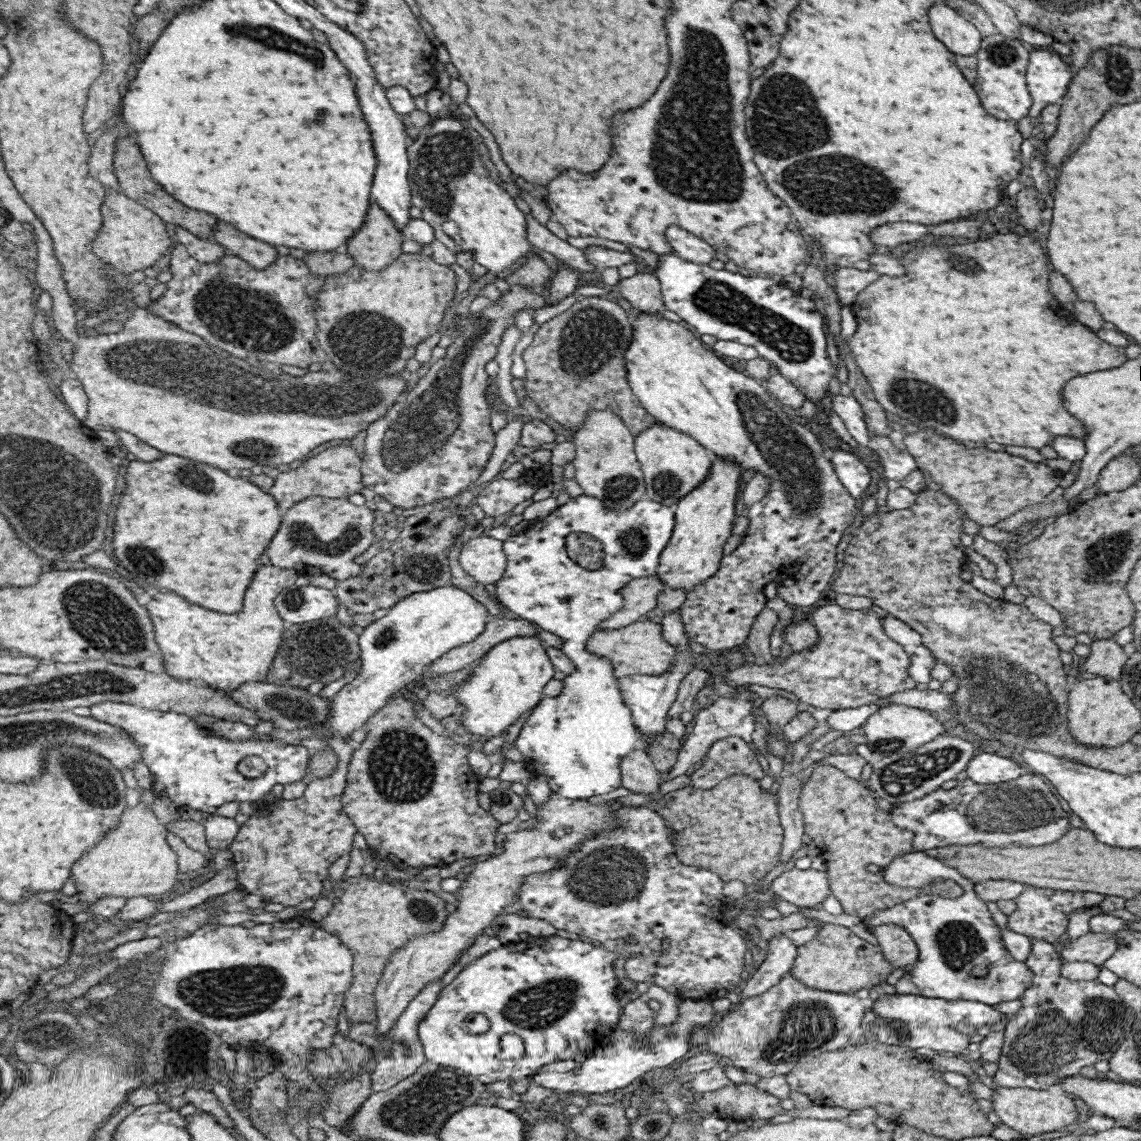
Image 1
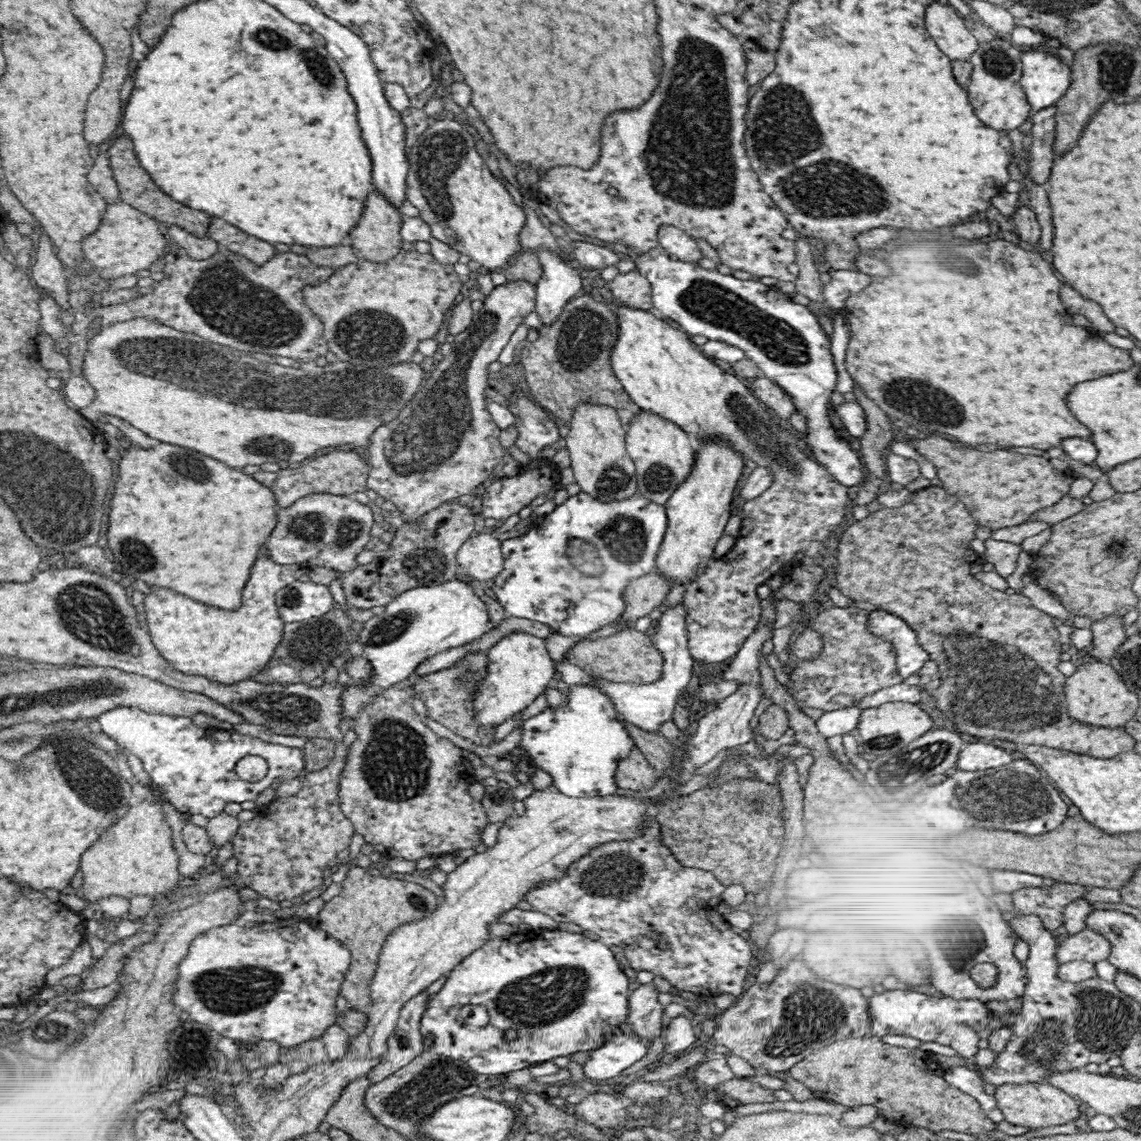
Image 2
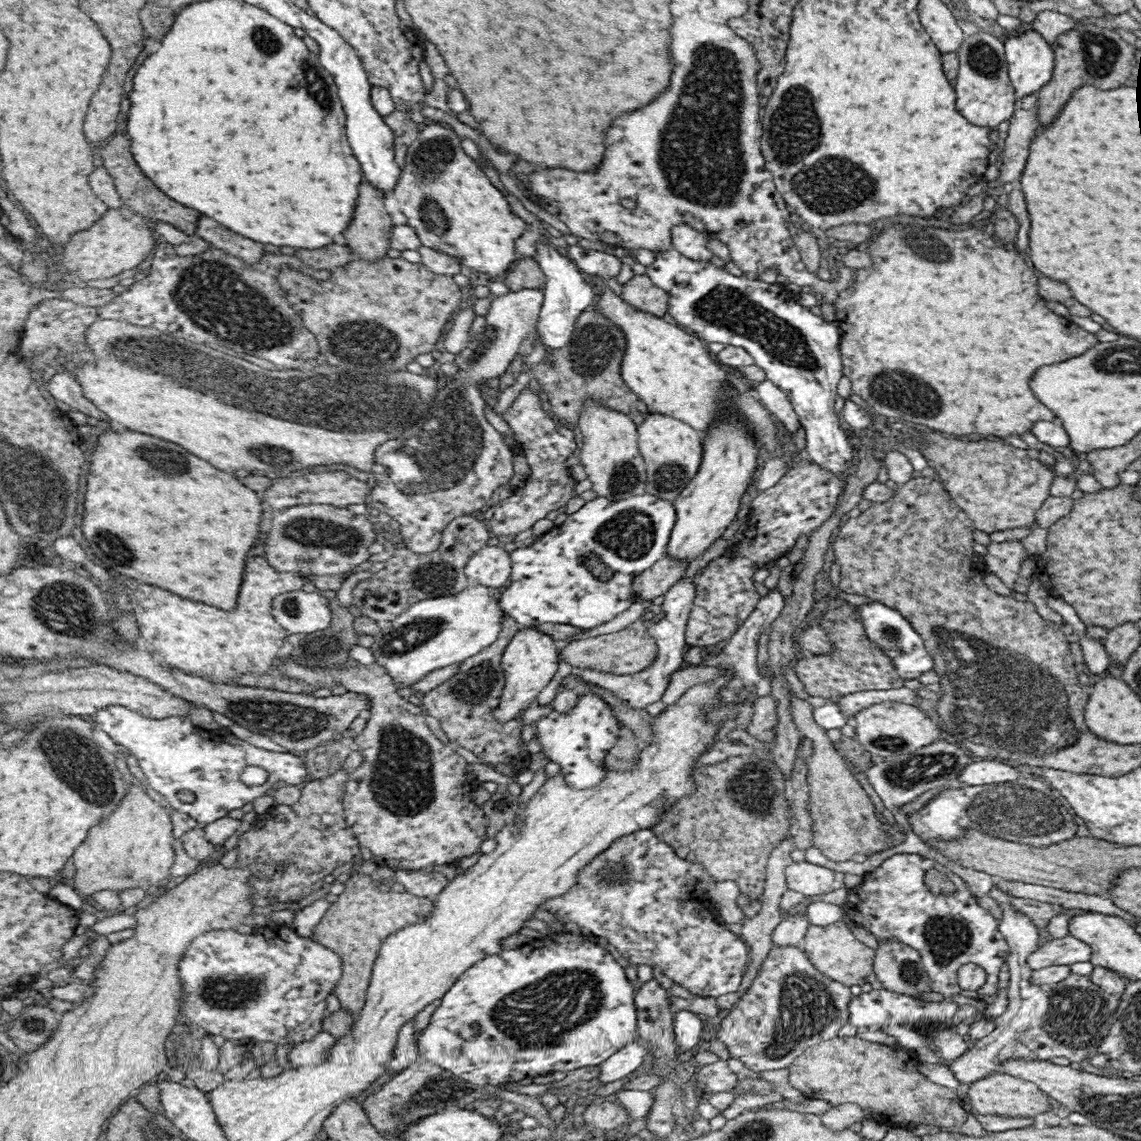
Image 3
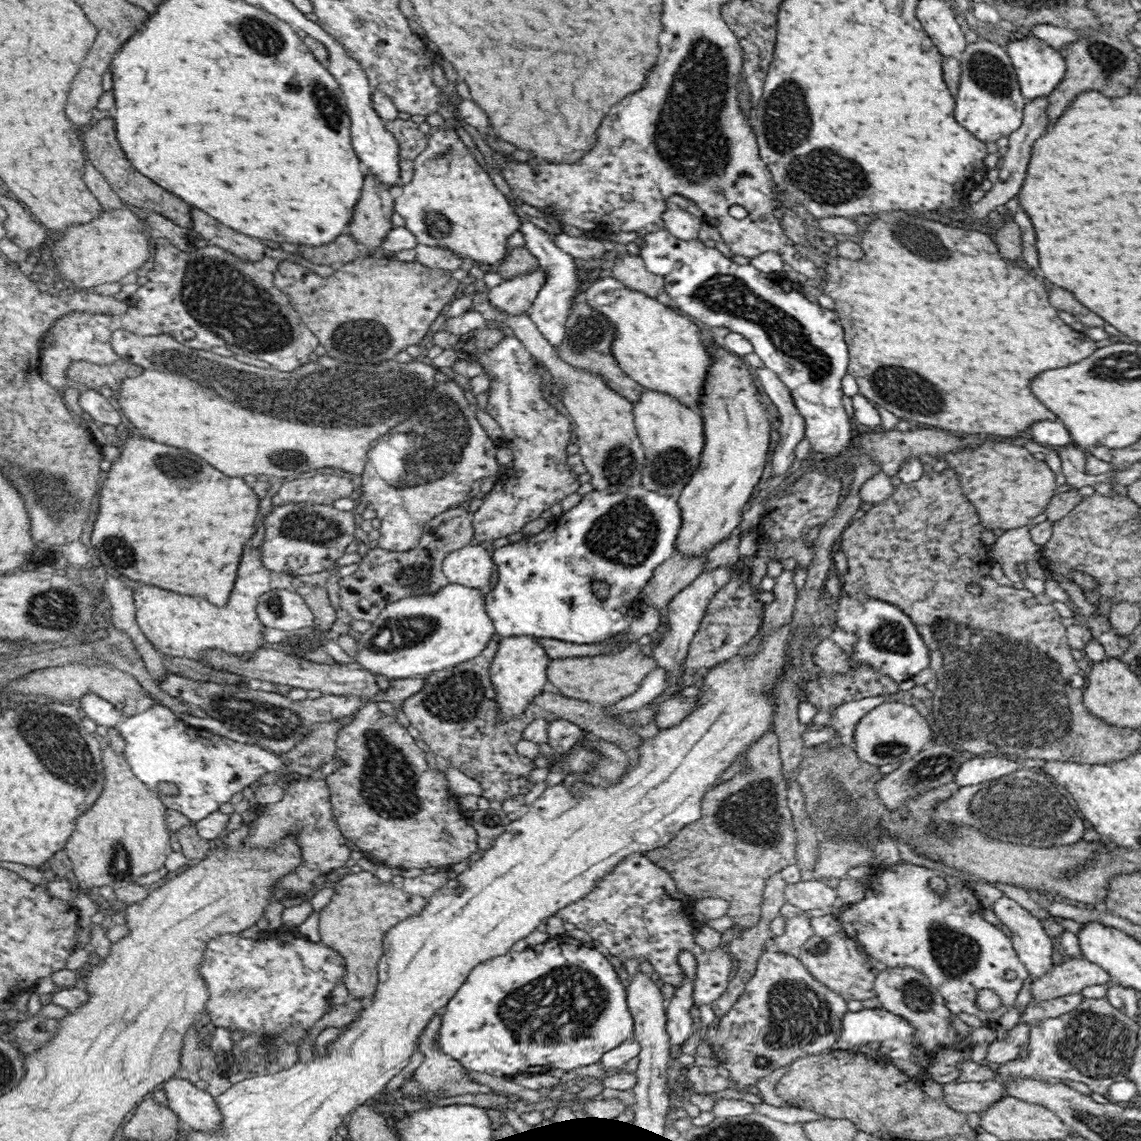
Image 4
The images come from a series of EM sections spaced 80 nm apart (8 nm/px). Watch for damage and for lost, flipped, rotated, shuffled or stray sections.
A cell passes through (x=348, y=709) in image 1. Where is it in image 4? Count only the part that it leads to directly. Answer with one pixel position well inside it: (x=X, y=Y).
(x=414, y=638)

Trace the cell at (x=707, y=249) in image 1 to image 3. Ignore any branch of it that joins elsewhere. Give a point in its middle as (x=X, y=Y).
(x=692, y=244)

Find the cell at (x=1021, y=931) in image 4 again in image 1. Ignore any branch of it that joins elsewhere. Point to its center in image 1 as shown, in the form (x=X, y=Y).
(x=1062, y=1025)

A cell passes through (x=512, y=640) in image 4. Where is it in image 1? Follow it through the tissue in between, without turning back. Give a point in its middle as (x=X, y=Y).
(x=513, y=677)

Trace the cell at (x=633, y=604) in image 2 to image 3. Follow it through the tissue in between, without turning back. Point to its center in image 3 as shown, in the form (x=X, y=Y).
(x=656, y=580)

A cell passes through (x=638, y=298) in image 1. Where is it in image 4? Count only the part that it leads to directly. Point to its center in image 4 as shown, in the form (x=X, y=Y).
(x=628, y=268)

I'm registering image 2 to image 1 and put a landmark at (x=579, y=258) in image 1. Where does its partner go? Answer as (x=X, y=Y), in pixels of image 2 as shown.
(x=576, y=259)

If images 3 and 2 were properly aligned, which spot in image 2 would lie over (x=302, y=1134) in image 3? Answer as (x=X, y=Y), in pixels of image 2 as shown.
(x=308, y=1128)

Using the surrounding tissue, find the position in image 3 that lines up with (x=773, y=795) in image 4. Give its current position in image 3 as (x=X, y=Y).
(x=772, y=773)

